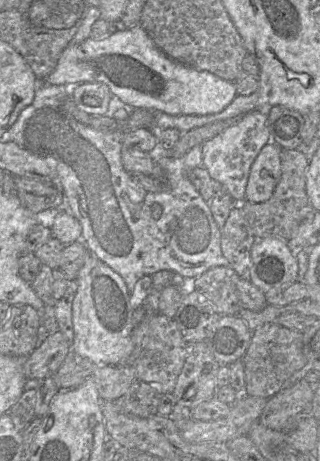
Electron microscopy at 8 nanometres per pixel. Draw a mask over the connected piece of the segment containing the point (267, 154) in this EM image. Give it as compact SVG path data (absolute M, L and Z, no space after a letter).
M267 143L254 160L245 190L245 199L251 203L267 201L281 177L281 147Z

